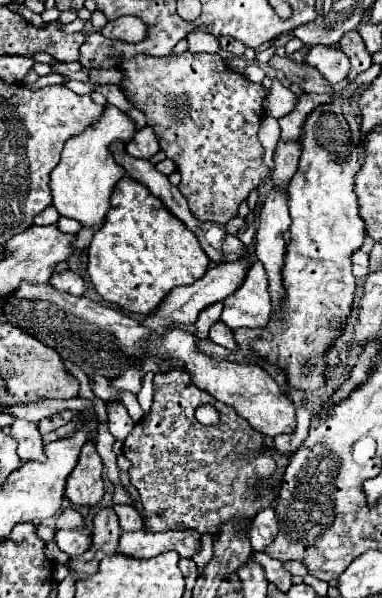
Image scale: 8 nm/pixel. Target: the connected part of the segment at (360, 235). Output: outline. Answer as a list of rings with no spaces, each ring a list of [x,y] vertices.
[[[337,103],[317,107],[305,123],[305,133],[301,137],[303,153],[299,161],[299,169],[293,175],[287,191],[289,191],[289,209],[291,209],[291,239],[285,251],[285,265],[283,265],[283,287],[287,289],[287,313],[279,317],[279,313],[271,313],[271,321],[263,329],[235,329],[233,337],[237,343],[237,351],[229,351],[221,345],[215,345],[209,339],[201,339],[197,343],[201,353],[207,353],[211,359],[227,359],[235,363],[255,363],[251,361],[251,353],[267,359],[279,371],[285,373],[287,387],[301,389],[301,391],[315,391],[325,387],[327,383],[327,359],[325,353],[331,345],[341,337],[347,317],[353,309],[355,299],[355,277],[351,273],[351,253],[361,249],[365,241],[365,223],[357,211],[357,197],[353,191],[353,179],[361,169],[361,155],[359,149],[351,141],[349,125],[341,113]]]

